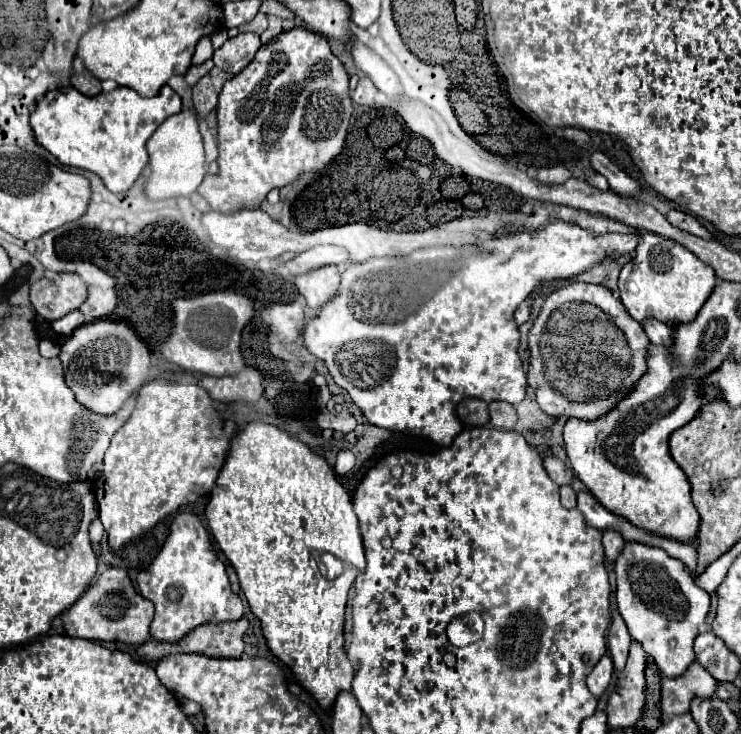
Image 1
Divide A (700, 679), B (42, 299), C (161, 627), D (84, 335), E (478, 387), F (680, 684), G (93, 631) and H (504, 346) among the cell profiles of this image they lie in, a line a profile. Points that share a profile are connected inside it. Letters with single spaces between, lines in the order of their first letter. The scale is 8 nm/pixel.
A F
B
C
D
E H
G

